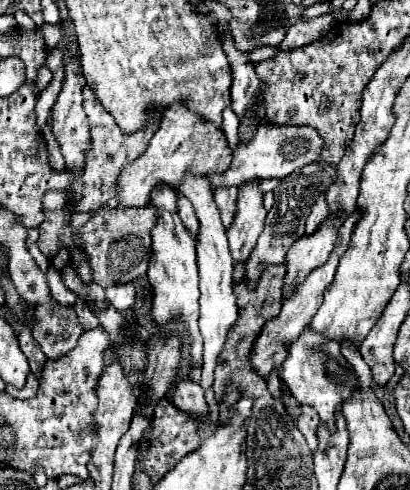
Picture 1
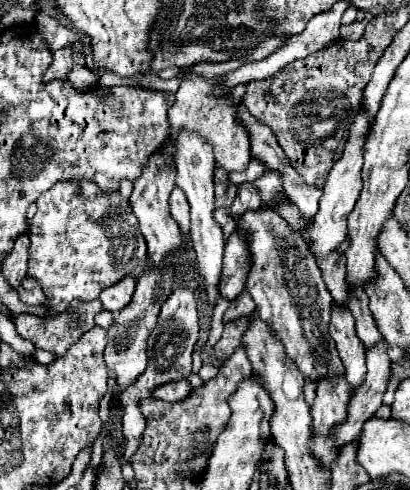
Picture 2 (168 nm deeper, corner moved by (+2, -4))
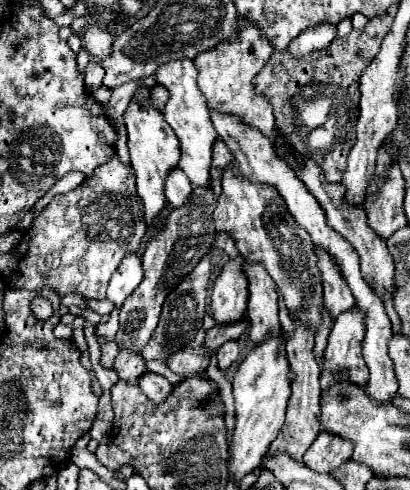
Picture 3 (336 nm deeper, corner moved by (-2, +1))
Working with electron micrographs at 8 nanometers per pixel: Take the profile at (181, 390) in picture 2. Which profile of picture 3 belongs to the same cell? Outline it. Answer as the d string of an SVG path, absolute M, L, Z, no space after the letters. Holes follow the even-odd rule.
M146 372L140 382L138 382L138 388L152 400L152 402L162 402L170 392L172 392L172 386L170 382L160 376L160 374L152 374L152 372Z

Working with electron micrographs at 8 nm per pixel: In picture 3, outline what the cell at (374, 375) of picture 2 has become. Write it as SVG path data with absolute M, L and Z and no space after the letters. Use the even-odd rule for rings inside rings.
M320 432L314 444L304 454L304 466L316 472L332 474L342 462L352 456L352 442L342 440L340 436L332 436L328 432Z

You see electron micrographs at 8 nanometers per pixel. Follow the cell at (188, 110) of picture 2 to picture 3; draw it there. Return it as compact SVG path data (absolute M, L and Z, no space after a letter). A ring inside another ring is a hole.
M238 16L238 36L232 38L234 42L220 42L220 46L214 46L210 52L202 52L194 58L194 64L200 72L198 86L204 92L208 100L208 108L216 112L228 112L238 114L244 118L244 122L260 128L262 134L272 136L274 132L274 114L272 106L264 96L258 96L254 92L252 78L260 72L260 68L270 58L270 42L264 42L264 34L260 34L258 26L252 26L248 18Z

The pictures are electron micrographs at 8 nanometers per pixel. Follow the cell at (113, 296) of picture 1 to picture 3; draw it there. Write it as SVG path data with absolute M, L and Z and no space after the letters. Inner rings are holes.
M126 254L126 258L122 258L120 266L116 268L116 274L112 274L106 298L112 300L116 308L120 308L122 302L138 288L140 282L142 282L140 258L136 254Z

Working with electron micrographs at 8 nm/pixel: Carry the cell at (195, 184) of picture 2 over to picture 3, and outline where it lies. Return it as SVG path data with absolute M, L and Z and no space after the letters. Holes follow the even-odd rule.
M172 60L164 66L158 66L154 72L156 84L164 86L170 92L170 98L166 106L162 108L162 114L166 122L172 126L180 140L180 162L178 166L184 170L184 174L190 178L192 184L208 184L210 182L210 162L212 162L212 144L216 140L216 130L208 118L208 106L206 98L198 88L198 70L192 60Z

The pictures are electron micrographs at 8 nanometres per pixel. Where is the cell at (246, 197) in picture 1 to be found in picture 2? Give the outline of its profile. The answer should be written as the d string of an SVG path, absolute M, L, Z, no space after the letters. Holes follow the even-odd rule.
M234 231L226 241L220 295L234 299L244 289L244 279L248 277L248 249L244 249L244 235Z

